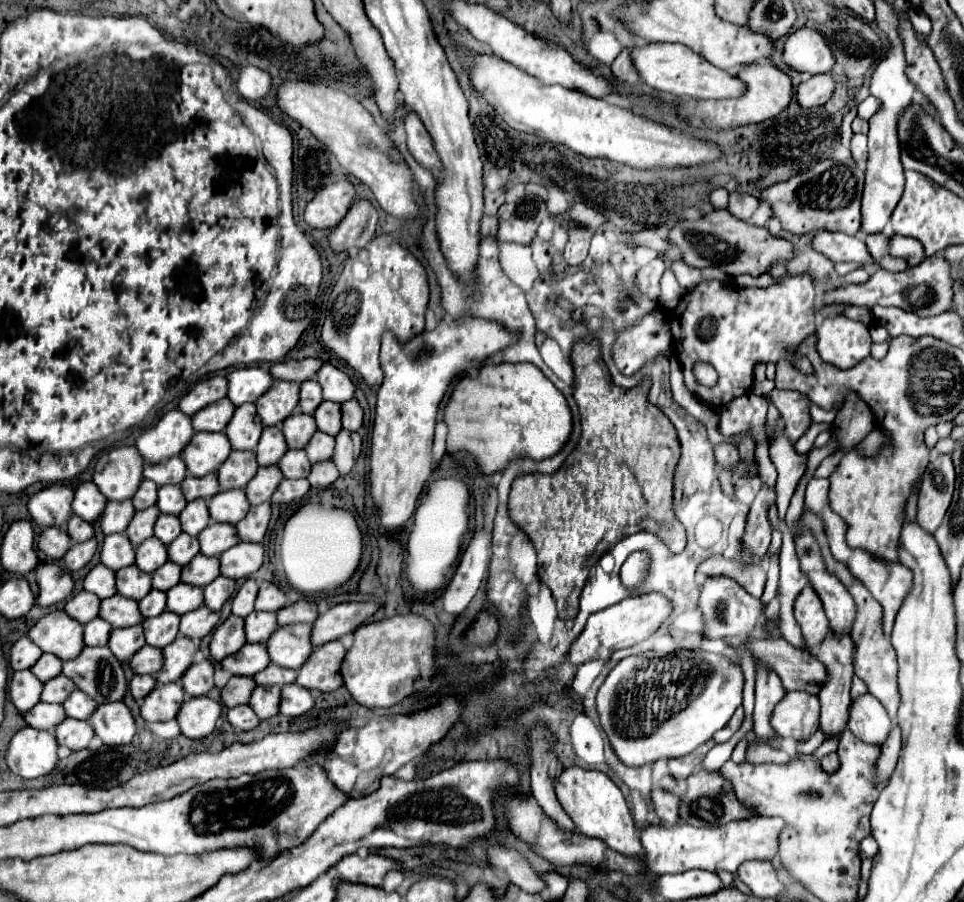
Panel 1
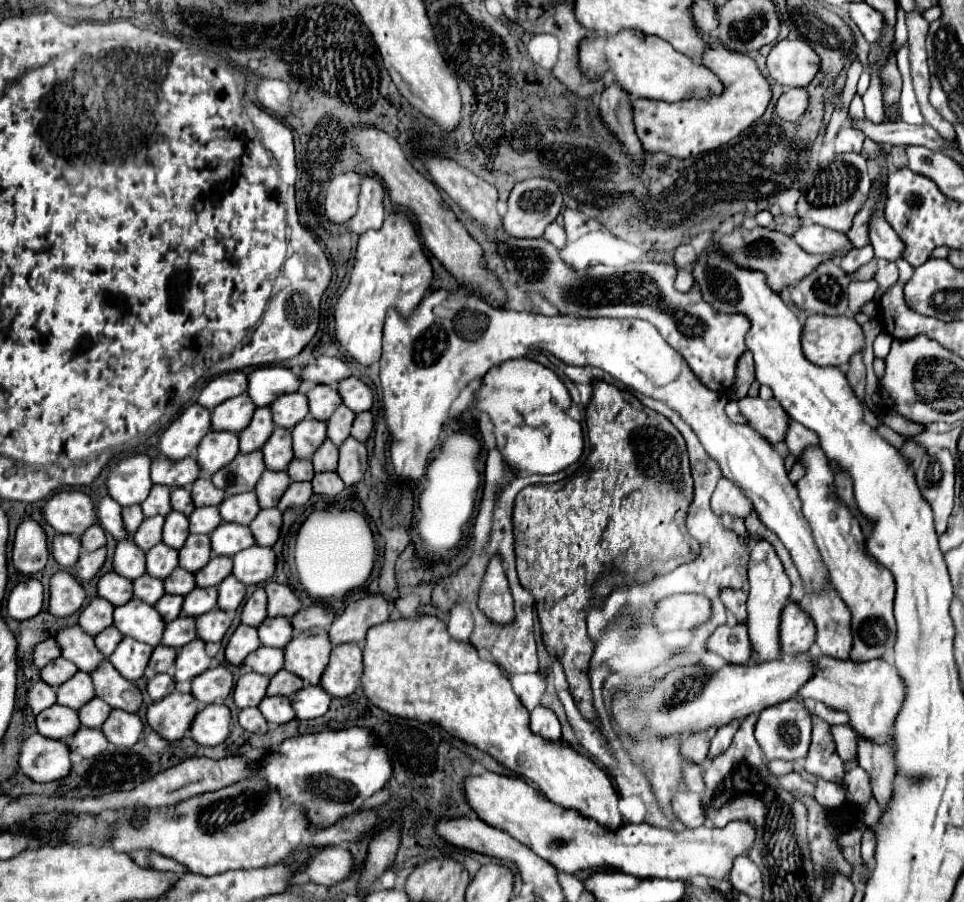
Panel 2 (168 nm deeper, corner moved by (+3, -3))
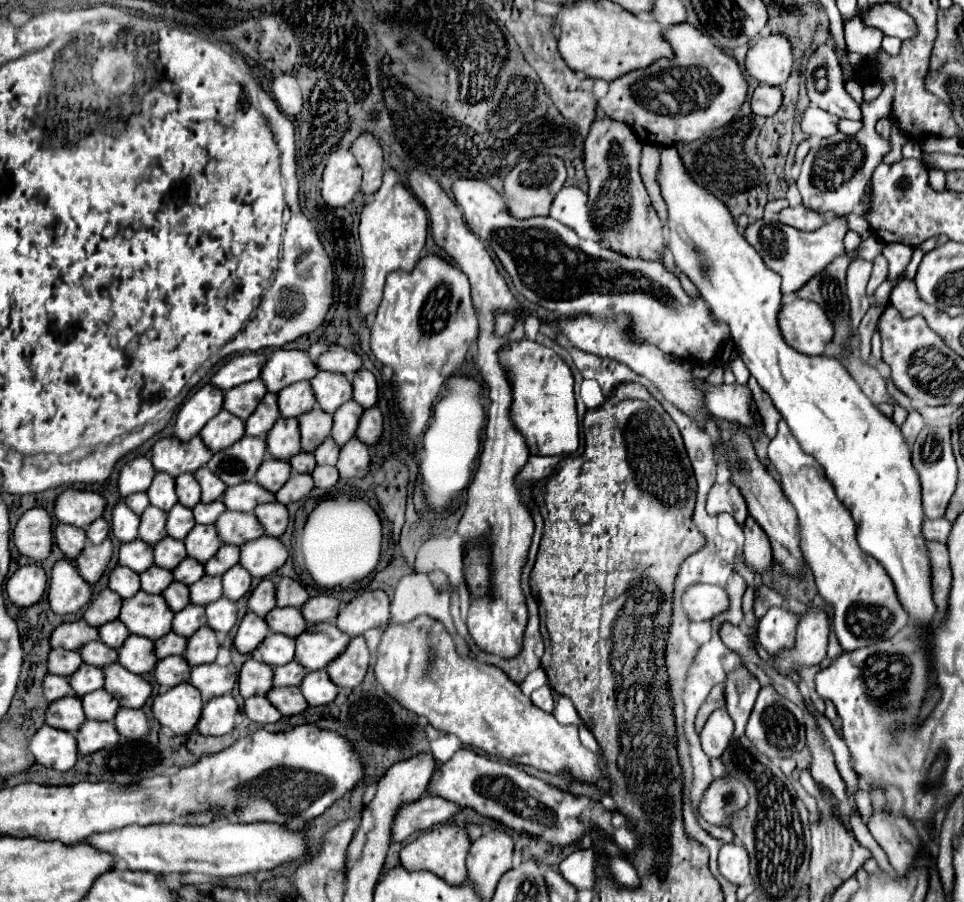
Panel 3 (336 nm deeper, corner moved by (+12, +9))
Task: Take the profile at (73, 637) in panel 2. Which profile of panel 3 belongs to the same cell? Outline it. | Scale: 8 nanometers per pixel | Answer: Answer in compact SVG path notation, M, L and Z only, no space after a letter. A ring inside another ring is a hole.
M100 640L86 642L84 646L80 646L78 652L80 652L80 656L82 656L82 660L86 664L92 664L92 666L98 666L98 668L102 668L104 664L116 662L116 650L114 648L108 648Z

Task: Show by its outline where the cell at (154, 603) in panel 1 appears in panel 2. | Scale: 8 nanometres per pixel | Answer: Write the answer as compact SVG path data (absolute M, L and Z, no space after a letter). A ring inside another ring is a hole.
M165 594L165 596L155 604L155 608L161 612L163 620L169 622L169 620L175 620L177 616L181 616L181 604L183 604L183 596Z

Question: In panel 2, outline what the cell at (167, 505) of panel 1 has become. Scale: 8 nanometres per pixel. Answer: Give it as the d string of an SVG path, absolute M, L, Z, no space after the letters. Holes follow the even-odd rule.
M175 488L171 492L171 504L173 504L173 510L183 512L185 516L189 516L189 512L193 512L193 508L195 508L191 492L187 488Z

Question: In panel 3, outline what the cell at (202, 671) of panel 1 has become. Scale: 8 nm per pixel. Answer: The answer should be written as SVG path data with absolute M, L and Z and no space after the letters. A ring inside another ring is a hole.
M202 664L190 670L190 684L200 690L204 702L210 698L230 694L236 682L236 670L232 664L218 666L218 664Z

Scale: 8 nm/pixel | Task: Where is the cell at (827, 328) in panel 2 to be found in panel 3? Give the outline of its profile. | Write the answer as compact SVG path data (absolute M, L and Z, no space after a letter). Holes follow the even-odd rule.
M792 300L780 310L780 330L784 340L804 354L824 354L834 338L834 326L826 312L812 300Z

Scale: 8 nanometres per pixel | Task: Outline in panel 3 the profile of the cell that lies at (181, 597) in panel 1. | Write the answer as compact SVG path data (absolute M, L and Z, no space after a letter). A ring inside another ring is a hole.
M204 576L198 582L190 586L190 602L192 604L210 604L212 600L218 600L222 596L220 588L220 578L214 576Z

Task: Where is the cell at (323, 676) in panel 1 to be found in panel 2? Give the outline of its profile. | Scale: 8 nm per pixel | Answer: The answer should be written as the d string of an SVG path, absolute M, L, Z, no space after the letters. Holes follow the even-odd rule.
M341 644L331 652L331 662L321 676L321 688L325 688L331 696L345 698L351 696L363 672L363 652L357 644Z

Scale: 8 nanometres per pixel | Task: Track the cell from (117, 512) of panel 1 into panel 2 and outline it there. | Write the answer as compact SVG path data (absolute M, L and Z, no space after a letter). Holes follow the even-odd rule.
M127 506L127 508L123 508L123 520L125 520L125 528L131 534L137 532L137 528L141 526L141 522L145 520L145 516L141 512L141 506Z

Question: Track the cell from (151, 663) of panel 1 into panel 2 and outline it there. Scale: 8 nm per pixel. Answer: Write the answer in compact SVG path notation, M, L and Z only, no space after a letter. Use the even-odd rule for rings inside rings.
M157 646L149 660L149 668L153 672L169 672L173 670L173 660L177 658L177 650L169 646Z

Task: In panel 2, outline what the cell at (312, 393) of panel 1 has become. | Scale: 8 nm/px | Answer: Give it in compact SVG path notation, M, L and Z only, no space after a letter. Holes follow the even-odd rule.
M313 386L307 392L309 414L317 420L329 420L339 404L343 404L339 392L333 386Z

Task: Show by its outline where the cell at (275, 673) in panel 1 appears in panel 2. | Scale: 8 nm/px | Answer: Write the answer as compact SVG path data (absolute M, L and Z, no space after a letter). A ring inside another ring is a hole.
M277 672L271 678L271 684L267 688L269 696L293 696L295 692L299 692L303 688L303 680L299 676L293 676L293 672Z

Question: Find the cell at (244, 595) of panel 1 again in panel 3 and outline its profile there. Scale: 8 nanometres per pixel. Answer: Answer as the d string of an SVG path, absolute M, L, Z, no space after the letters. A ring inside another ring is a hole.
M264 578L250 594L248 598L248 610L252 610L256 616L264 618L268 610L276 606L274 602L274 582L270 578Z

